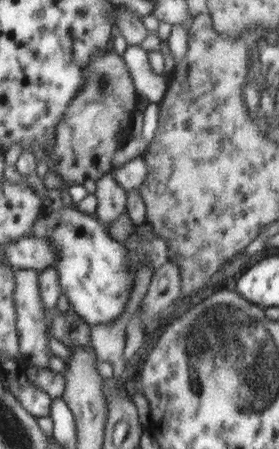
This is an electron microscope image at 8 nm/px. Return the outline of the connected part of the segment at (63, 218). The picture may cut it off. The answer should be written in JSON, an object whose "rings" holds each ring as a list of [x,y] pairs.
{"rings":[[[63,206],[61,210],[47,210],[36,216],[31,224],[30,236],[51,238],[57,252],[53,268],[59,276],[59,288],[67,297],[69,308],[80,316],[89,326],[115,321],[123,313],[125,304],[125,249],[122,243],[109,237],[105,226],[95,216],[81,213],[77,208]]]}

